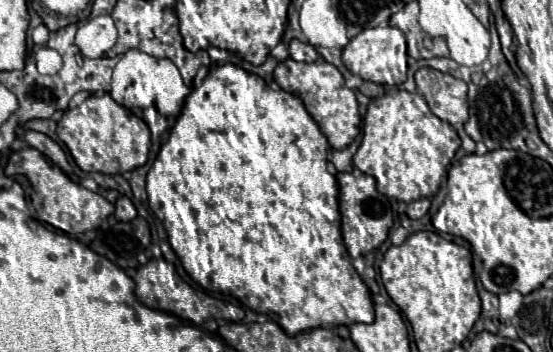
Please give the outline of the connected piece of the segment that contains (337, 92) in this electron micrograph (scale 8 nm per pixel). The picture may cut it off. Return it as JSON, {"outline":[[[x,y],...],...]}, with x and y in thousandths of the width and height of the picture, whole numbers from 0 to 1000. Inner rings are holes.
{"outline":[[[523,162],[497,190],[497,230],[512,259],[523,259],[548,287],[552,310],[580,361],[602,423],[627,418],[649,384],[653,327],[642,264],[624,241],[624,224],[606,185],[591,179],[588,168],[577,168],[570,179],[537,179]]]}

